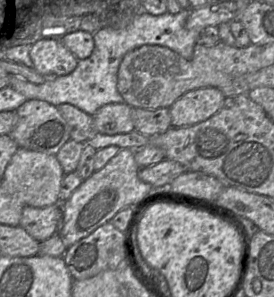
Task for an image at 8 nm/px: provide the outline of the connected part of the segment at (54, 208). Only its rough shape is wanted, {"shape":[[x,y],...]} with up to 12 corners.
{"shape":[[62,203],[23,209],[19,226],[43,242],[59,233]]}

